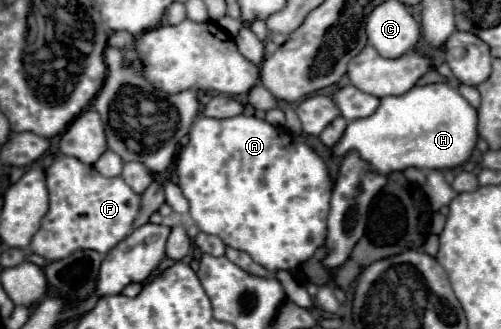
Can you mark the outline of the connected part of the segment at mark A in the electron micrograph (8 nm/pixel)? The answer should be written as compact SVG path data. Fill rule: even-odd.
M198 116L190 128L188 134L188 146L182 148L180 158L178 158L178 186L182 188L186 200L190 202L190 216L198 224L198 228L206 234L220 236L226 246L232 246L236 250L244 250L246 254L252 256L254 262L264 266L266 270L294 270L300 262L308 260L318 246L324 244L326 238L326 218L328 218L328 208L330 208L330 194L332 194L332 182L328 176L328 168L324 160L310 150L300 138L292 136L286 128L282 126L272 126L266 120L258 120L254 116L232 116L232 118L208 118L208 116Z

